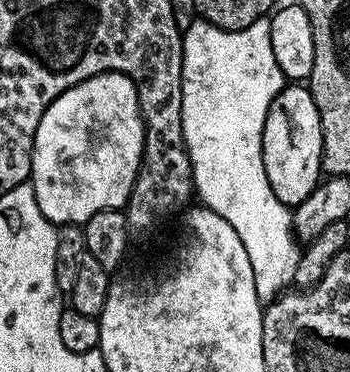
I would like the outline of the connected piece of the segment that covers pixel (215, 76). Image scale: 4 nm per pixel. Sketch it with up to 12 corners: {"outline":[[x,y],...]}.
{"outline":[[269,17],[182,35],[201,205],[236,228],[256,296],[293,283],[291,207],[262,159],[287,82]]}

